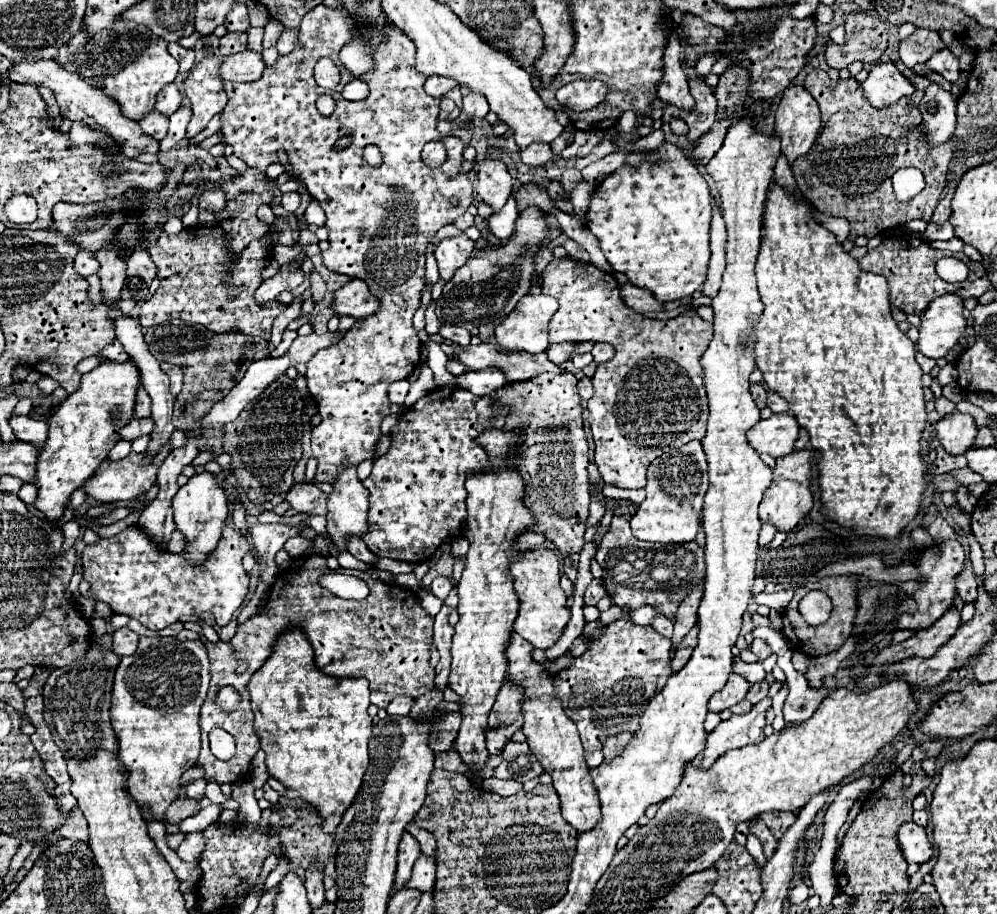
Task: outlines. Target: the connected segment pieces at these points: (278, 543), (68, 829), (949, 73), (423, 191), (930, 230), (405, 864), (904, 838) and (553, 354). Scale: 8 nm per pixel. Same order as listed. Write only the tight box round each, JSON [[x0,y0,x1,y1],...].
[[248,524,300,585],[60,808,88,842],[926,50,960,84],[222,4,474,484],[924,222,954,242],[394,832,422,890],[896,822,932,864],[548,344,578,366]]

